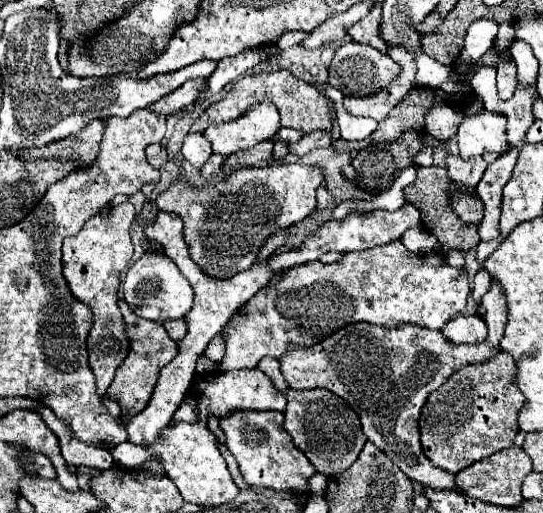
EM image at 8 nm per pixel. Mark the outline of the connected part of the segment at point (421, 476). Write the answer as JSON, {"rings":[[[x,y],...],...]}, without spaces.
{"rings":[[[492,284],[480,300],[486,306],[488,338],[480,346],[456,346],[442,332],[404,324],[396,330],[372,326],[366,322],[348,324],[332,336],[308,348],[290,348],[280,358],[284,380],[294,390],[328,388],[344,398],[360,416],[362,430],[386,456],[412,480],[432,490],[458,490],[456,474],[436,468],[422,452],[418,416],[428,394],[440,388],[448,376],[466,364],[480,364],[500,350],[500,340],[506,326],[506,302],[500,286]]]}

